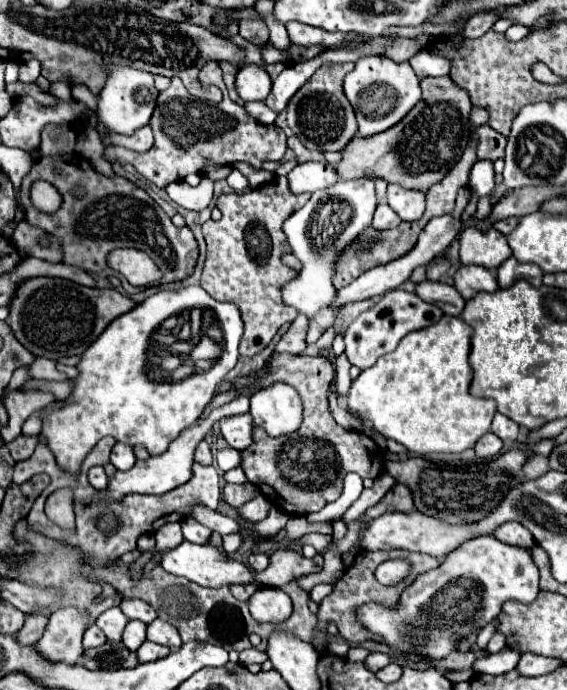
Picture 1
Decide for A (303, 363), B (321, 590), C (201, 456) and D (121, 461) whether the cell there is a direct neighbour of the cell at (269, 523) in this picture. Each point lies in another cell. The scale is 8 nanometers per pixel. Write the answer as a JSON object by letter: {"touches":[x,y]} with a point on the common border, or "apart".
{"A":{"touches":[281,509]},"B":"apart","C":"apart","D":"apart"}

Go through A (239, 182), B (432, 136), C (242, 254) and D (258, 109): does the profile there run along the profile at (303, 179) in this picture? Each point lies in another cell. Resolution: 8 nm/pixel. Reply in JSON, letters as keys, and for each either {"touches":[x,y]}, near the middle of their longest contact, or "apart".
{"A":"apart","B":{"touches":[336,172]},"C":{"touches":[295,193]},"D":"apart"}

